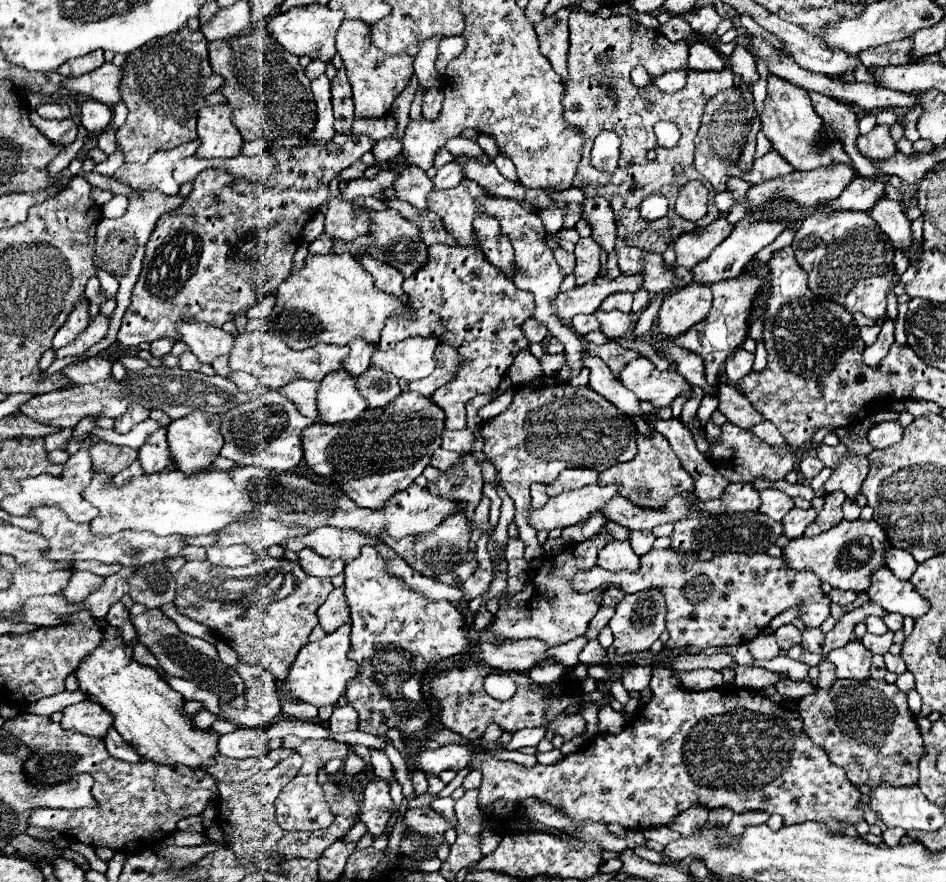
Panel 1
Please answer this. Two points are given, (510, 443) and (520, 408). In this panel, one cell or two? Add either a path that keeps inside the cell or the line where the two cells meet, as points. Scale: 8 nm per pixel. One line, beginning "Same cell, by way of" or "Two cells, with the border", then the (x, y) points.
Same cell, by way of (520, 428)

